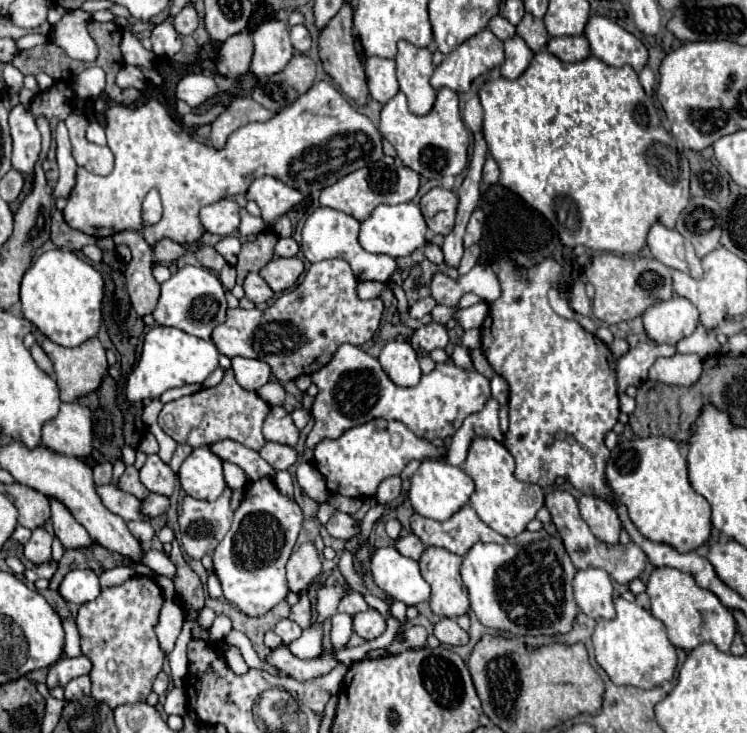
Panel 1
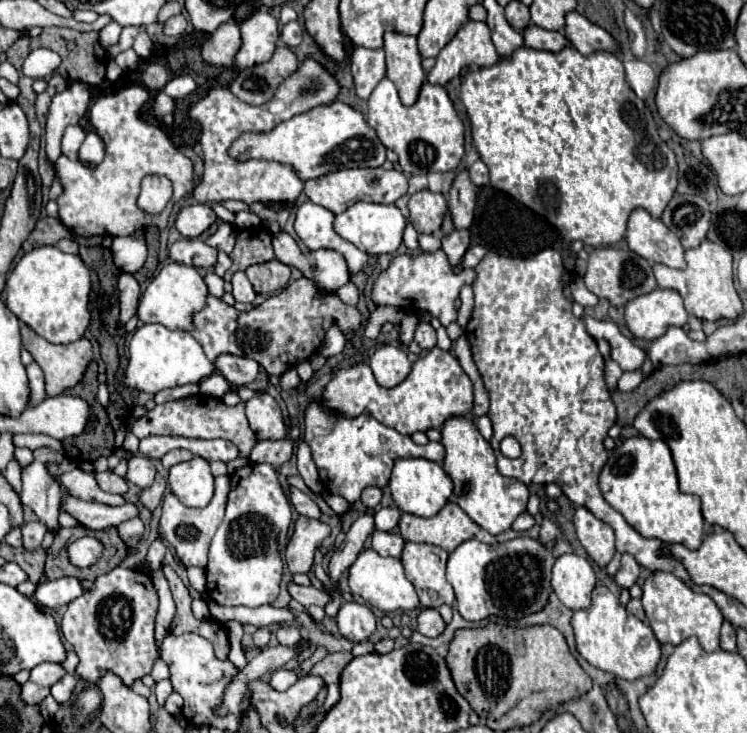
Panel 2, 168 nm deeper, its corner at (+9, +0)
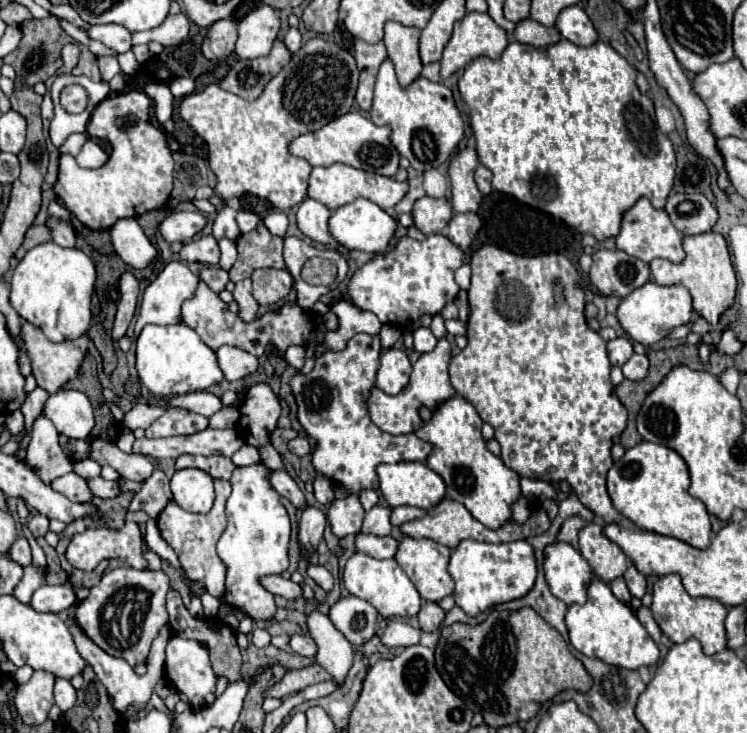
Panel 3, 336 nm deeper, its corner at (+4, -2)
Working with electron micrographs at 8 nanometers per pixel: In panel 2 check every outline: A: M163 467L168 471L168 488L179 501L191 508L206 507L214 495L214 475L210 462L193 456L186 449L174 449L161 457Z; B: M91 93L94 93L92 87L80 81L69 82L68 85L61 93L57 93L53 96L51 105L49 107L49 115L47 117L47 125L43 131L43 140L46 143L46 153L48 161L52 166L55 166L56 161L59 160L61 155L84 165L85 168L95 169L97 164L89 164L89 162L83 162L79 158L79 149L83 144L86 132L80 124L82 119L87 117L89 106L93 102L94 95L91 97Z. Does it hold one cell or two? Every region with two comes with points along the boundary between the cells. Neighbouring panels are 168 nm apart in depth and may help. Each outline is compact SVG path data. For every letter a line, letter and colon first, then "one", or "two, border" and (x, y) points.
A: two, border (194, 456), (188, 460), (176, 462), (167, 470)
B: two, border (78, 124), (70, 124), (63, 131), (60, 143), (62, 154)

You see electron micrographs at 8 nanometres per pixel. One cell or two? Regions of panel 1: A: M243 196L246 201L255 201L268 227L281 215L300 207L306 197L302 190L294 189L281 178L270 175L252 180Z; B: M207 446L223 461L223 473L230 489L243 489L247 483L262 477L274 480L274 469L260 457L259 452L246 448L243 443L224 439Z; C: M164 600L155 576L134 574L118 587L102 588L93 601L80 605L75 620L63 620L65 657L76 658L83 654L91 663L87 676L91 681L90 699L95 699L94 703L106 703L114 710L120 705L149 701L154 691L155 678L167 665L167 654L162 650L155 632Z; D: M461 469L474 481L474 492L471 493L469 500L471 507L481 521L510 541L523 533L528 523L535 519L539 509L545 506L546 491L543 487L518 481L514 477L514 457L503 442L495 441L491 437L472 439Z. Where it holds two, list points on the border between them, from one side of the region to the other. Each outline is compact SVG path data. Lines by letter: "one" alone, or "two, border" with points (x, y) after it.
A: one
B: two, border (224, 463), (237, 465), (244, 472), (248, 482)
C: two, border (75, 620), (79, 637), (82, 653)
D: one

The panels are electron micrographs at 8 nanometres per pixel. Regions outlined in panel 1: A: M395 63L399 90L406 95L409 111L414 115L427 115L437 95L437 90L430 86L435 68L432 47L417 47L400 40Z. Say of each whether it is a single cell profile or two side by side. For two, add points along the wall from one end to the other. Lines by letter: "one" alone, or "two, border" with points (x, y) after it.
A: one

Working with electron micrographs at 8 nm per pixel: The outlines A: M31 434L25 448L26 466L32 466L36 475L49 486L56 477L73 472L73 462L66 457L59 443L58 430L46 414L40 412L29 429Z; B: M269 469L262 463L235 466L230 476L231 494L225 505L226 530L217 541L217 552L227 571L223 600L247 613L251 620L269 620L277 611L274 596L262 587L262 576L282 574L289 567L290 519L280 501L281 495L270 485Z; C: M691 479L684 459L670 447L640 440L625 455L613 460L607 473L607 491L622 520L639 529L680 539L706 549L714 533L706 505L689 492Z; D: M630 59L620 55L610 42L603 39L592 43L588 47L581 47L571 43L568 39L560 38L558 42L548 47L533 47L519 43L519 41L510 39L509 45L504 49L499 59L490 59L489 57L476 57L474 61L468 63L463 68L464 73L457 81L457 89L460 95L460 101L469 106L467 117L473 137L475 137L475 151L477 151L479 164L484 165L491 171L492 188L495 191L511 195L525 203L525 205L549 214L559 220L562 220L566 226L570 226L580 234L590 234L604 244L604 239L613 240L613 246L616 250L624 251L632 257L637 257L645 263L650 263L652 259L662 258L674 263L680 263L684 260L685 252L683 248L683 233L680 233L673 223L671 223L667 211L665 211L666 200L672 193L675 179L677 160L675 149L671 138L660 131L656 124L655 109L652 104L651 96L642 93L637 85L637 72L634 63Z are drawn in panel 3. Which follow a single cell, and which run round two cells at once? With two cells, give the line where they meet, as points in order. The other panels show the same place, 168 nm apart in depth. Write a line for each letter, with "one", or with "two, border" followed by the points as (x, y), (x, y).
A: one
B: one
C: one
D: two, border (664, 208), (653, 206), (645, 196), (638, 198), (621, 215), (619, 230), (613, 239)

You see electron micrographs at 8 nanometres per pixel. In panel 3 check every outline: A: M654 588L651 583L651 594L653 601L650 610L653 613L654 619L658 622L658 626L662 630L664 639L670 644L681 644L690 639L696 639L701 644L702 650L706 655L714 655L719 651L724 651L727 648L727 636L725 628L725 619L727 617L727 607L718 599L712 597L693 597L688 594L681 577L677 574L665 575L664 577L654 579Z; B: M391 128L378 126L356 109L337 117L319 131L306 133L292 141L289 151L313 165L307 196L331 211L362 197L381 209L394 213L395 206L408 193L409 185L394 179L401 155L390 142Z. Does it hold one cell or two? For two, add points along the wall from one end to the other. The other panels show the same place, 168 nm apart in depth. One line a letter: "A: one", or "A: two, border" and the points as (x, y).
A: one
B: two, border (313, 167), (344, 162), (393, 178)

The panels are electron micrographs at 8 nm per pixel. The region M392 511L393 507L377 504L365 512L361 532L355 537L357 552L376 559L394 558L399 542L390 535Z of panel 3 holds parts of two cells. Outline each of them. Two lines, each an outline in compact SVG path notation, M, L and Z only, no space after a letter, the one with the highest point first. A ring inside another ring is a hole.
M374 505L370 511L365 512L361 533L379 535L379 537L390 535L393 527L390 521L392 511L393 507Z
M358 533L355 537L357 552L375 557L376 559L394 558L397 554L398 541L391 535L379 537L379 535Z

